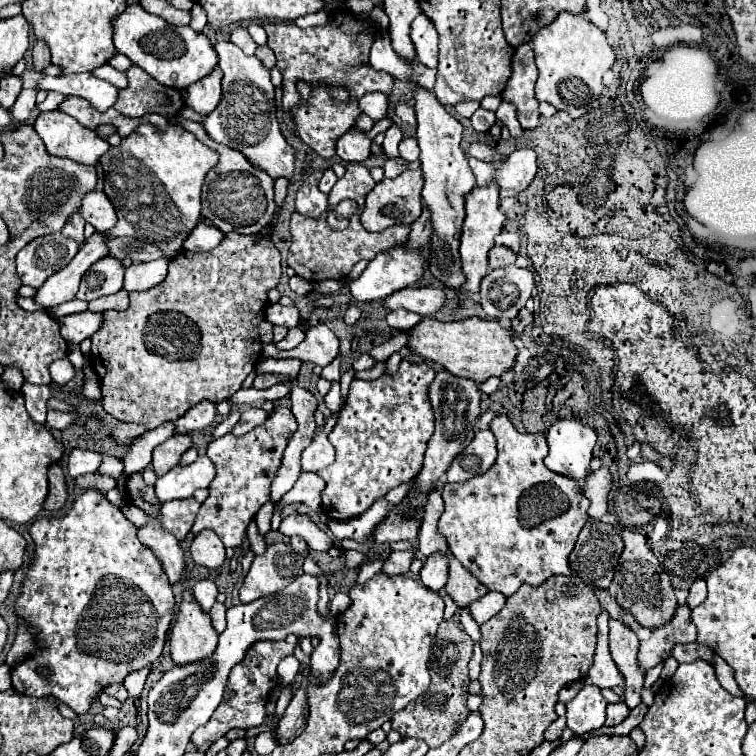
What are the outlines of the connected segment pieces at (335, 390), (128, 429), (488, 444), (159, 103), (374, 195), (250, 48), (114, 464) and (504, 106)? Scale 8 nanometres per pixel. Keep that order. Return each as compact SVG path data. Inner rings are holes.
M333 383L333 387L331 387L331 391L323 397L325 399L325 407L331 411L331 413L335 413L335 411L339 411L341 409L341 391L339 391L339 383Z
M121 423L119 427L115 427L115 429L111 431L109 437L111 437L115 443L119 443L119 445L127 445L129 441L137 439L139 435L143 435L145 431L149 431L145 425L139 425L139 423Z
M477 431L473 441L453 459L447 469L447 483L467 481L485 473L497 457L497 441L491 431Z
M131 67L127 73L129 87L119 91L119 101L115 109L127 117L143 117L145 113L159 113L163 117L173 117L183 107L183 97L179 89L165 87L139 67Z
M405 169L395 179L379 181L365 199L365 209L361 213L361 225L367 231L383 231L391 225L405 223L411 225L421 215L421 189L423 189L423 175L421 169Z
M235 27L235 29L231 31L231 35L229 35L229 41L231 41L233 45L237 45L239 49L243 49L243 53L255 55L257 45L255 45L255 41L251 39L251 35L249 35L249 31L247 31L245 27Z
M103 455L103 463L101 463L101 467L99 467L99 473L113 477L113 479L117 481L117 487L119 487L119 489L123 489L125 483L127 483L127 477L125 477L125 473L123 473L123 463L121 463L119 459L111 457L111 455Z
M501 101L501 105L499 105L499 109L495 111L495 115L497 115L497 119L499 119L503 125L509 127L511 137L519 137L519 135L523 133L521 125L519 125L519 121L517 121L515 105L511 105L511 103L507 103L507 101Z

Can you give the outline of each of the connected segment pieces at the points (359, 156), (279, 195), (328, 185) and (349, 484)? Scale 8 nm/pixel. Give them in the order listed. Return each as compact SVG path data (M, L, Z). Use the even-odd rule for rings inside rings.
M349 129L347 133L343 133L337 143L335 143L335 149L337 149L337 155L347 161L347 163L361 163L365 161L369 155L371 155L371 141L375 139L371 135L371 139L365 141L363 133L369 133L369 131L361 131L361 129Z
M277 179L275 181L275 205L277 205L275 213L279 213L281 207L283 207L283 201L285 201L285 195L287 195L287 185L289 185L287 179Z
M325 169L323 177L321 177L321 181L319 181L319 189L321 189L323 193L329 193L335 183L337 183L337 177L335 177L333 169Z
M403 359L397 373L383 375L375 381L355 379L351 383L339 421L329 435L335 447L335 461L317 471L325 481L321 509L329 519L347 521L361 515L375 499L419 473L427 441L435 427L427 395L427 385L433 379L435 371L429 363L409 363Z

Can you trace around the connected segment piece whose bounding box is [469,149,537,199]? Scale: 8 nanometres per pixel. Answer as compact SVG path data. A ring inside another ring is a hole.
M517 149L503 163L493 163L493 165L469 157L469 165L475 173L477 185L487 185L491 181L499 183L501 199L515 197L517 193L527 189L537 173L533 149Z

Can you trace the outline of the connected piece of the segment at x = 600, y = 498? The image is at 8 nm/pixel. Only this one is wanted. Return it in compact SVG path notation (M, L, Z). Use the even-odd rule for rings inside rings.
M601 467L599 471L593 471L583 481L583 493L591 501L589 515L593 519L601 519L603 515L607 515L607 511L609 511L609 507L607 507L607 495L611 491L611 485L613 485L613 477L611 477L611 473L609 473L607 467Z

